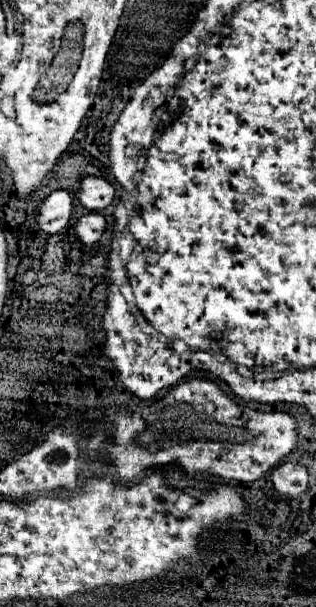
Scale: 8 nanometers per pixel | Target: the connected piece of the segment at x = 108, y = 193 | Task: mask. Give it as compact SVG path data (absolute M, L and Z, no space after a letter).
M86 176L80 182L80 188L76 192L76 198L82 206L88 210L102 210L106 208L114 198L114 188L104 178L98 176Z

